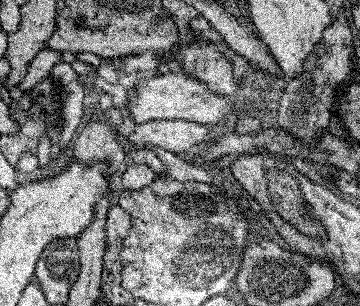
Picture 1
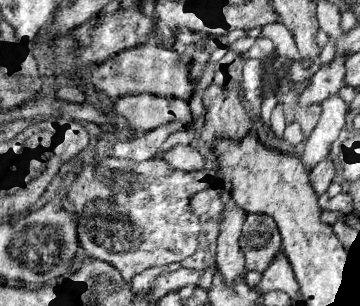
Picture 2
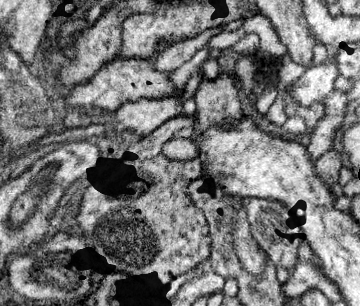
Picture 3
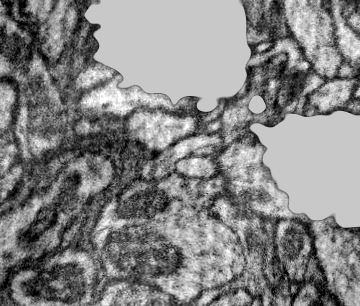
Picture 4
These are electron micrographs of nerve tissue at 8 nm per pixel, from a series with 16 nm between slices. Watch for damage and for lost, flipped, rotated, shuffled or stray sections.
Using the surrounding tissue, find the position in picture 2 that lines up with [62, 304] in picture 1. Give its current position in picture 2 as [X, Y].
[250, 272]

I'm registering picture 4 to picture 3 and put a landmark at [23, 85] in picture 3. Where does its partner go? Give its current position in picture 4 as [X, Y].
[41, 89]

